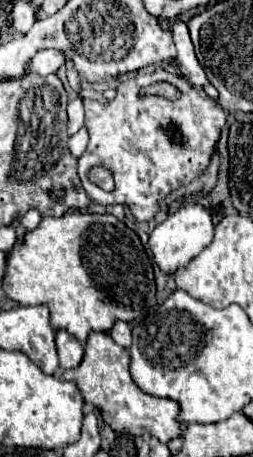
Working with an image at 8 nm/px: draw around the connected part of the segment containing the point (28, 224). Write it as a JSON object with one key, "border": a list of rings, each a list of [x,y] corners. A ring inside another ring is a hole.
{"border":[[[30,209],[24,217],[22,217],[22,221],[18,223],[18,229],[16,229],[16,235],[18,235],[18,241],[22,241],[22,237],[24,237],[24,233],[28,233],[28,231],[32,231],[36,225],[40,223],[40,213],[36,211],[36,209]]]}

